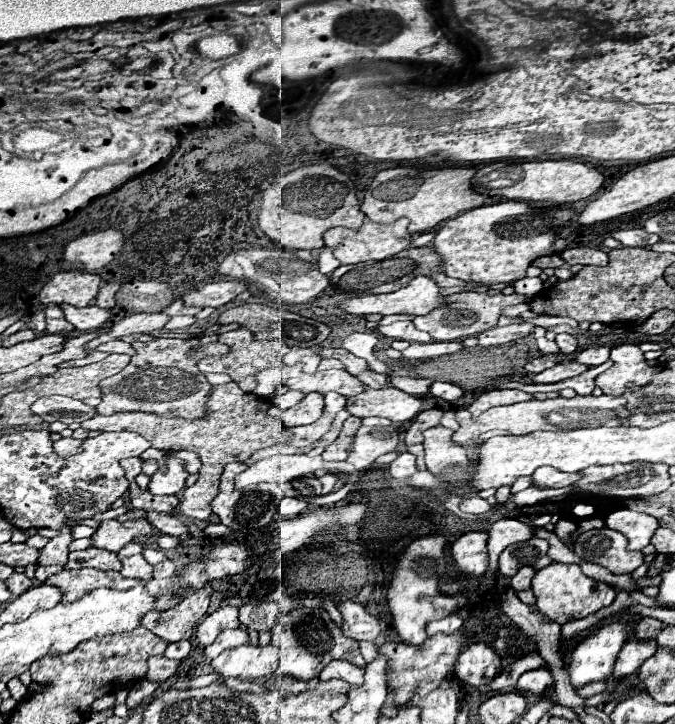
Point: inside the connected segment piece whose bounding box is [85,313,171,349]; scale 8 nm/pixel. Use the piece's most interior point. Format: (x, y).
(138, 322)

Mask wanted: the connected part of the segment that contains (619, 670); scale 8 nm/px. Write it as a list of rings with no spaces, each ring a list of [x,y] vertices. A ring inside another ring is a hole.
[[[629,641],[623,645],[615,669],[613,669],[613,679],[621,681],[625,677],[631,677],[639,671],[643,661],[647,661],[653,653],[657,651],[655,641]]]

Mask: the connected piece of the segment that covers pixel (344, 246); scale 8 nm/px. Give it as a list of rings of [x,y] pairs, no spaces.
[[[401,217],[399,221],[393,221],[391,225],[379,225],[379,223],[373,223],[367,219],[359,229],[343,229],[343,227],[329,229],[327,233],[323,233],[323,239],[325,239],[327,247],[335,249],[333,253],[343,265],[355,265],[361,261],[381,261],[381,259],[387,259],[387,257],[407,249],[411,245],[413,233],[409,233],[405,217]]]

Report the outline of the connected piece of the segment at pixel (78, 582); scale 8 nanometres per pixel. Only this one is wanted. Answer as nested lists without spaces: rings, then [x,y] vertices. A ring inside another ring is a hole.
[[[63,569],[57,575],[51,575],[47,579],[49,585],[55,585],[63,591],[61,601],[77,601],[83,593],[95,589],[95,587],[111,587],[111,589],[129,589],[135,585],[135,579],[125,579],[117,571],[101,571],[101,569],[79,569],[79,571],[67,571]]]

